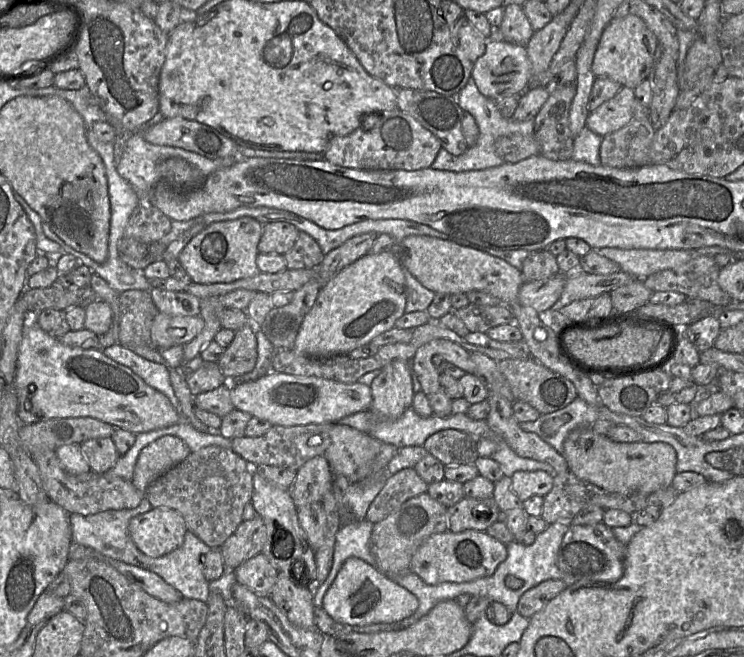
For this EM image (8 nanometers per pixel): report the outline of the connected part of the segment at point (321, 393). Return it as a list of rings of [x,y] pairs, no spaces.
[[[269,372],[257,380],[235,384],[230,389],[230,397],[237,410],[281,426],[338,423],[344,417],[369,410],[372,403],[370,386],[359,382],[346,384],[315,376],[278,372]]]

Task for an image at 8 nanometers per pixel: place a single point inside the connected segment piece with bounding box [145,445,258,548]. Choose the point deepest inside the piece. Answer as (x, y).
(210, 488)

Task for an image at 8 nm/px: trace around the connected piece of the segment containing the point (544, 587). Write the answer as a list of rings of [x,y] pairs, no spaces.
[[[548,579],[528,589],[519,599],[517,611],[528,620],[566,588],[560,579]]]

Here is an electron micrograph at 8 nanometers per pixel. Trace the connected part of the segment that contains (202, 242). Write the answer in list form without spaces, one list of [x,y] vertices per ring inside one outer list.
[[[249,216],[213,222],[192,237],[179,254],[178,260],[195,283],[230,283],[250,278],[260,272],[256,259],[262,233],[263,224]]]

